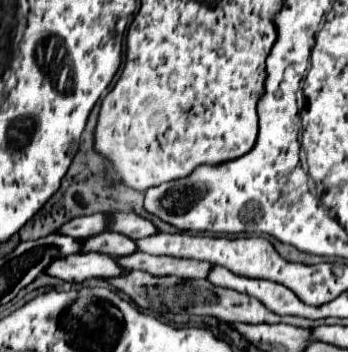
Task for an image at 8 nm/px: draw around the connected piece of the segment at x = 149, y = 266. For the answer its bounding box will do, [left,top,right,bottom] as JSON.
[119,252,213,280]

